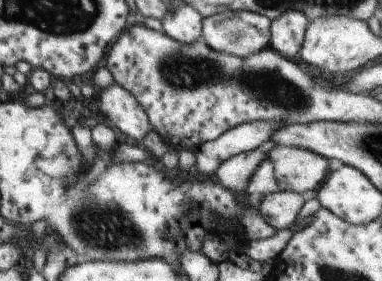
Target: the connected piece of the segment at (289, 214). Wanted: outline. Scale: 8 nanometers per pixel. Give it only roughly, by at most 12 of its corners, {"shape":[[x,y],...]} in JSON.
{"shape":[[270,193],[258,212],[275,231],[288,230],[307,195]]}

